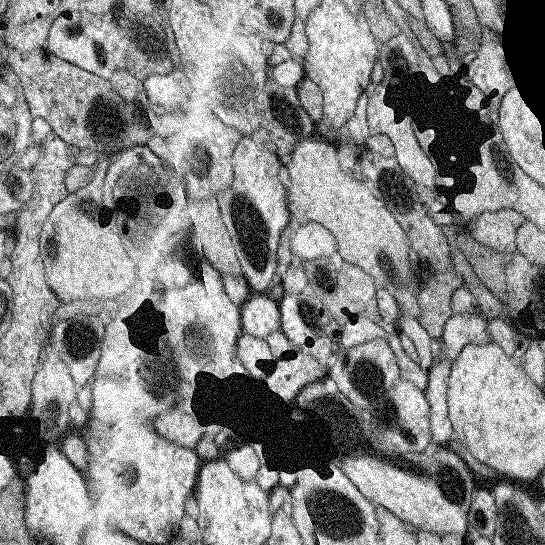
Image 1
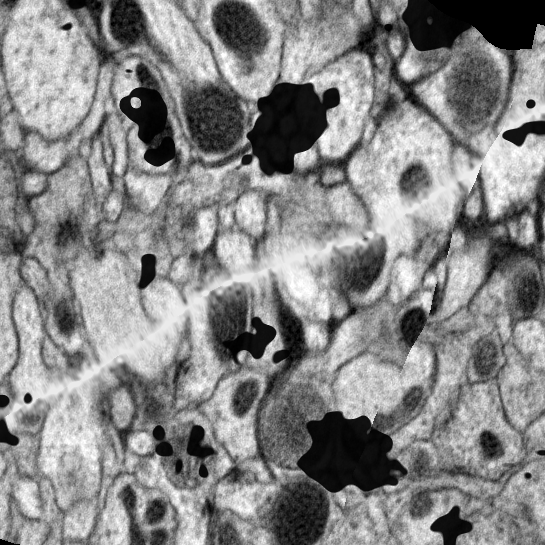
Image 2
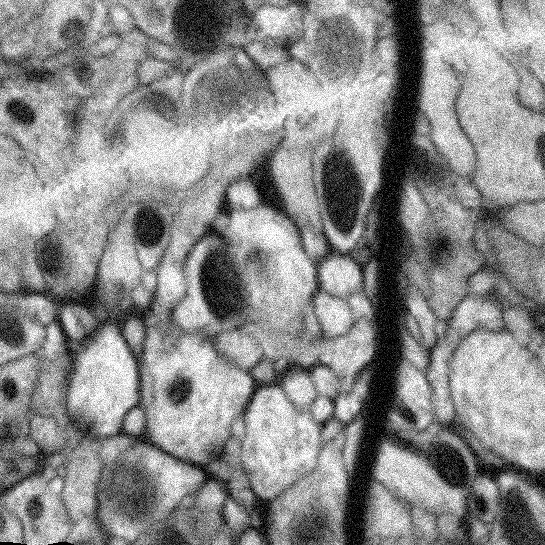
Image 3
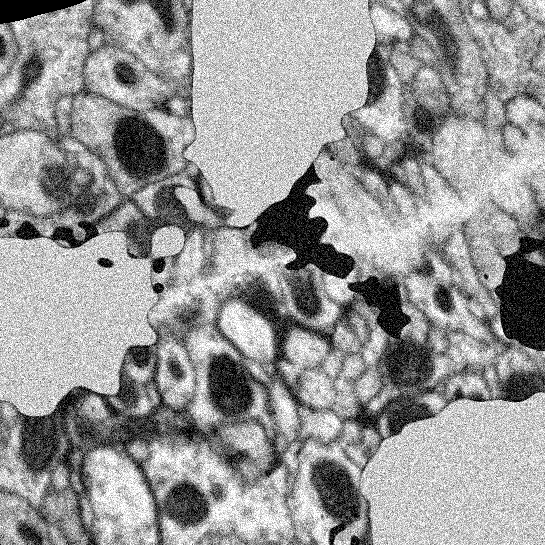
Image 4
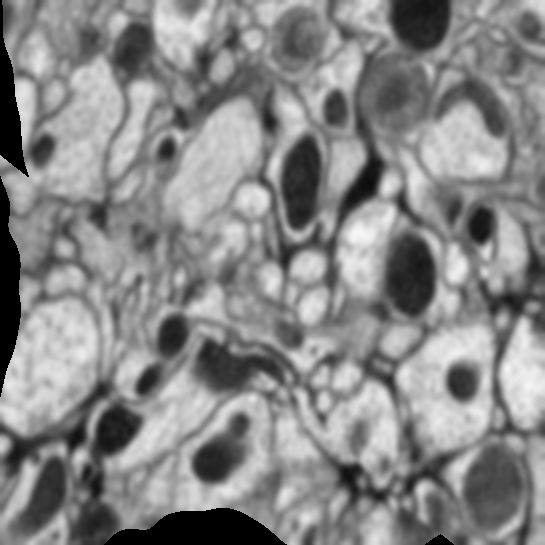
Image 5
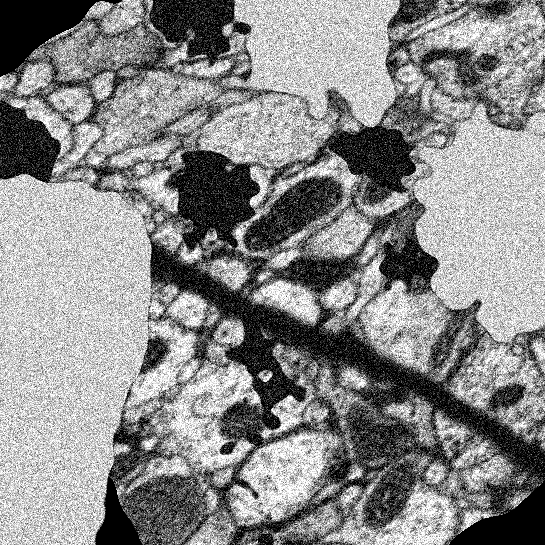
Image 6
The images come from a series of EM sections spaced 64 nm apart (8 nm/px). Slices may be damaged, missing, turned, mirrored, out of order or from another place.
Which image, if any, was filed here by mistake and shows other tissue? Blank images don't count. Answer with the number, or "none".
none

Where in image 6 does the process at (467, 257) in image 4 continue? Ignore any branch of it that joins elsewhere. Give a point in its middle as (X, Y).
(159, 149)

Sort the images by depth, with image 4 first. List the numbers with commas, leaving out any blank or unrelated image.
4, 6, 5, 2, 3, 1

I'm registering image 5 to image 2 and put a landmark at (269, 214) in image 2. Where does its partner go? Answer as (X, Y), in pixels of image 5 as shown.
(331, 312)

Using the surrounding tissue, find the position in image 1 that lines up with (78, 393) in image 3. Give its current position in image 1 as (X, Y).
(34, 514)

